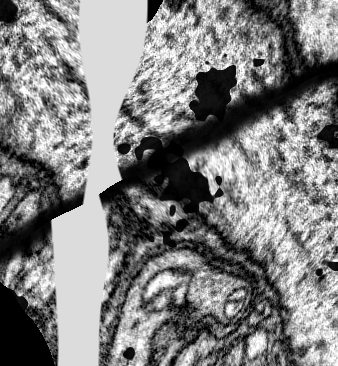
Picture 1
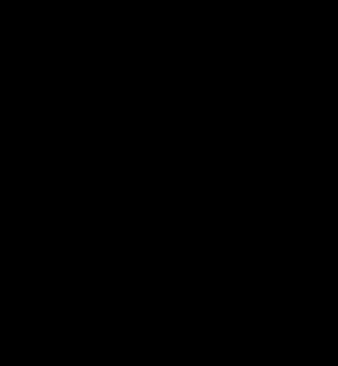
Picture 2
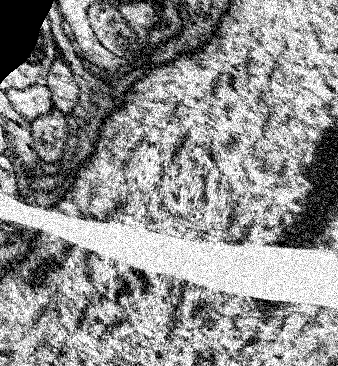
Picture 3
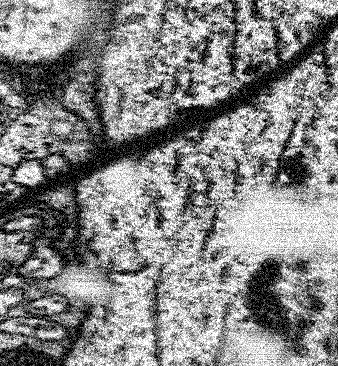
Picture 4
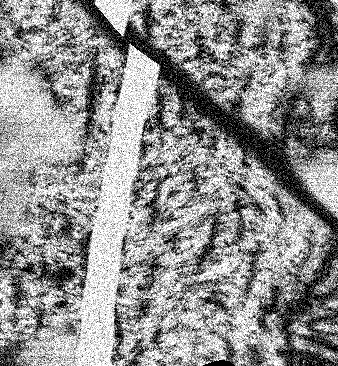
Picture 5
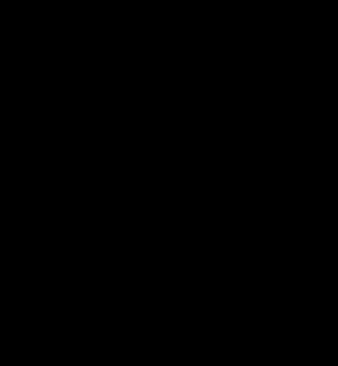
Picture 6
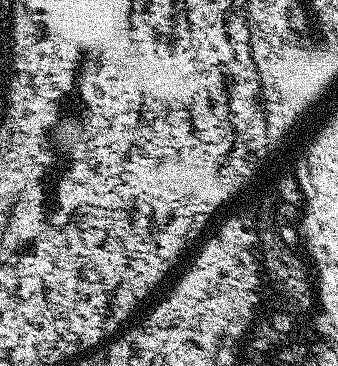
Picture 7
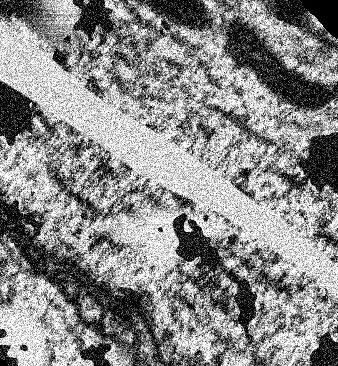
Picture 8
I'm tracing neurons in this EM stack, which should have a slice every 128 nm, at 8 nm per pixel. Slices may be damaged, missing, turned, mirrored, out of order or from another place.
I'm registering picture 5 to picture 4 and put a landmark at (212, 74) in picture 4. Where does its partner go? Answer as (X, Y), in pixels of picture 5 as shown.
(192, 26)

